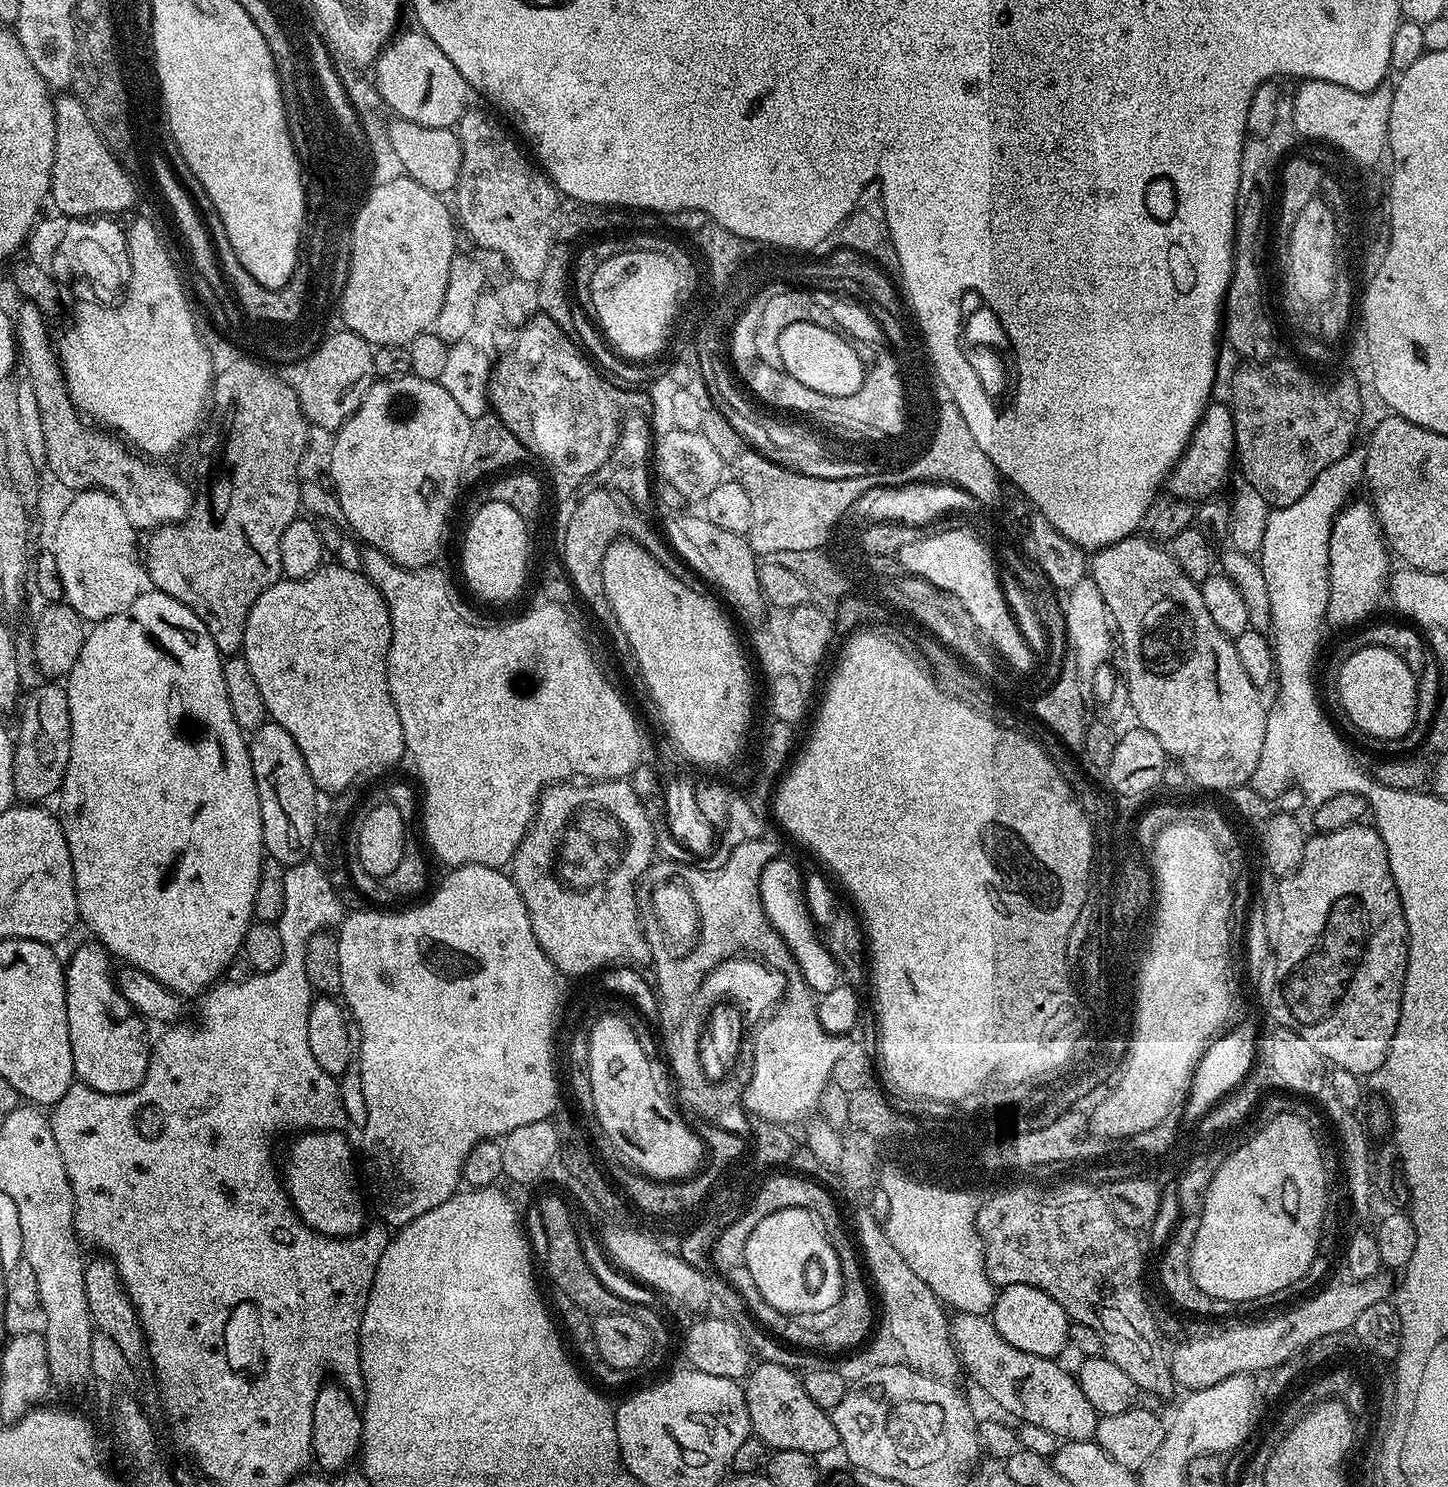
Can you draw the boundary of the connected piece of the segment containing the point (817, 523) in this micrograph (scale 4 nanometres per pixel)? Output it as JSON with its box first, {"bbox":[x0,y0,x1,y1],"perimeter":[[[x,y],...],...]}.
{"bbox":[734,450,874,551],"perimeter":[[[745,450],[738,454],[738,458],[734,463],[734,478],[742,486],[742,490],[746,490],[746,495],[750,498],[750,506],[753,508],[753,528],[752,528],[752,540],[749,542],[749,546],[756,545],[756,548],[764,549],[764,551],[775,551],[777,548],[808,548],[816,544],[820,544],[826,537],[826,532],[829,532],[834,520],[848,507],[848,503],[851,503],[860,491],[865,493],[871,493],[874,484],[869,475],[859,476],[858,478],[842,478],[841,480],[827,480],[826,478],[818,478],[817,476],[807,476],[804,473],[797,472],[795,468],[785,467],[783,463],[768,460],[762,453],[755,450]]]}

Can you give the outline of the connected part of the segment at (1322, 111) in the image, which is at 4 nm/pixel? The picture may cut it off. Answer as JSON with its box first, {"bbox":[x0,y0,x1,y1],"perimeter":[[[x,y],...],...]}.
{"bbox":[1296,80,1393,162],"perimeter":[[[1315,80],[1301,87],[1296,114],[1298,126],[1310,140],[1340,149],[1348,148],[1360,160],[1370,162],[1379,154],[1378,150],[1387,149],[1393,94],[1393,87],[1386,82],[1372,91],[1358,92],[1338,86],[1337,83]]]}

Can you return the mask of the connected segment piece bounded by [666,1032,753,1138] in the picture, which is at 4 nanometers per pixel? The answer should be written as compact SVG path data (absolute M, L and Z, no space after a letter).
M683 1032L671 1033L666 1040L666 1056L670 1070L678 1084L678 1092L685 1106L692 1110L696 1115L708 1120L707 1123L715 1127L724 1129L730 1133L738 1133L740 1136L749 1137L751 1119L742 1103L742 1085L747 1083L751 1076L753 1061L743 1059L740 1065L737 1065L734 1071L734 1079L738 1084L730 1086L729 1081L711 1081L703 1074L699 1060L699 1040L700 1036L694 1034L682 1034Z

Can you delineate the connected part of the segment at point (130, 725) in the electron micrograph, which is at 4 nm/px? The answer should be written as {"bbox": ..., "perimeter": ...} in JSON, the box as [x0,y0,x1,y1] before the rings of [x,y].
{"bbox":[58,590,266,998],"perimeter":[[[149,590],[134,598],[126,610],[99,621],[93,628],[96,629],[85,635],[78,662],[74,662],[66,677],[70,706],[70,762],[58,793],[58,819],[70,850],[79,919],[117,961],[124,960],[120,962],[127,967],[142,970],[150,974],[150,978],[158,978],[162,986],[181,998],[199,997],[225,975],[228,963],[241,955],[248,928],[254,923],[254,894],[258,890],[260,868],[264,865],[266,853],[260,799],[248,753],[248,740],[238,722],[234,722],[230,698],[226,698],[226,678],[222,678],[224,660],[214,646],[214,638],[210,638],[210,630],[206,630],[202,621],[189,608],[182,606],[182,602]]]}

